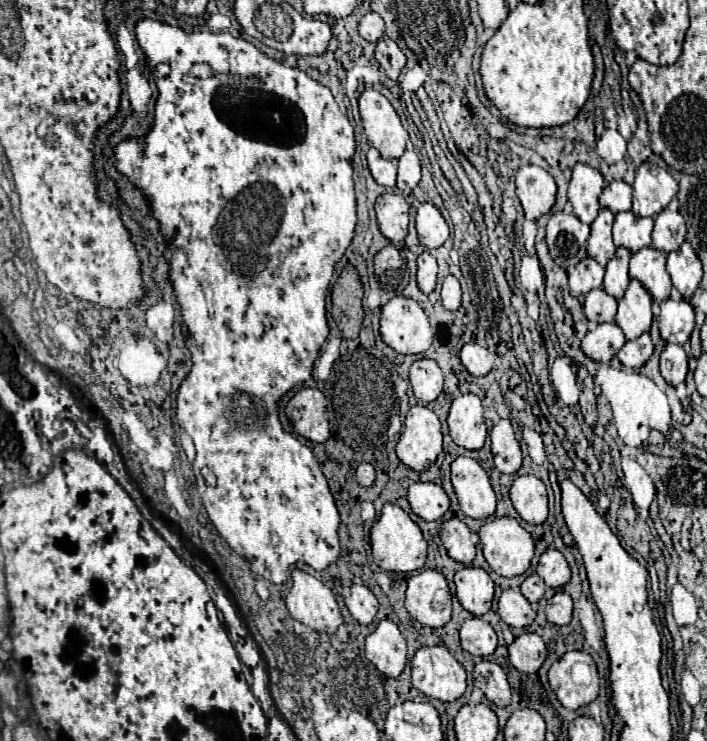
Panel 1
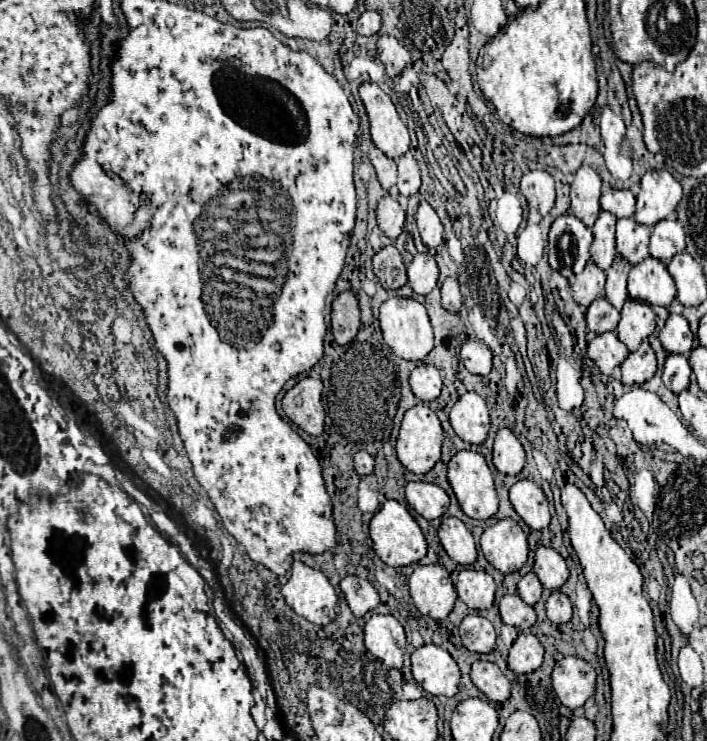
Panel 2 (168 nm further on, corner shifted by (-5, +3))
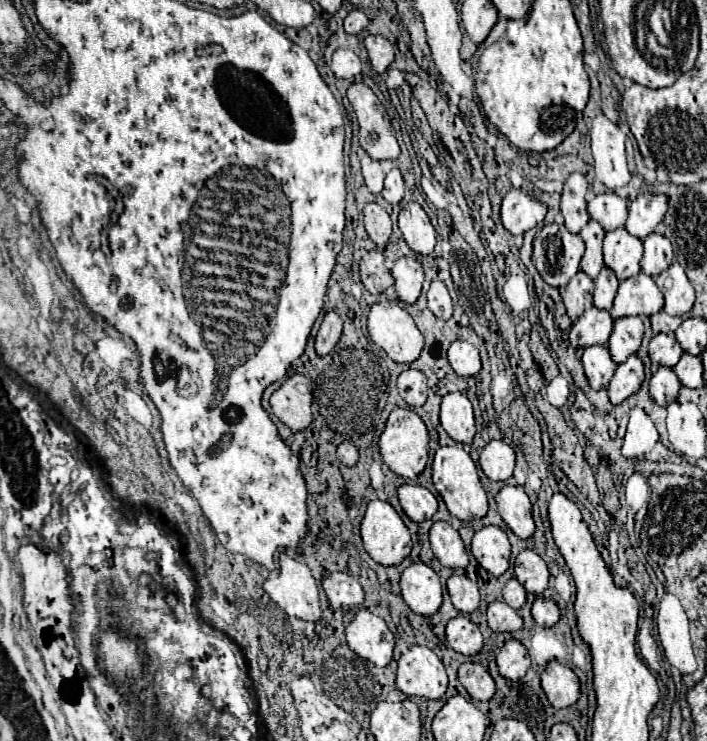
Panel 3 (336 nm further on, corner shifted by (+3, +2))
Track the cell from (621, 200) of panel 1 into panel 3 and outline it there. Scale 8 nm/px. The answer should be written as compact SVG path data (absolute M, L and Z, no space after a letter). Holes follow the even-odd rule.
M615 193L595 195L587 203L589 215L603 225L605 231L613 231L625 225L627 221L627 201Z

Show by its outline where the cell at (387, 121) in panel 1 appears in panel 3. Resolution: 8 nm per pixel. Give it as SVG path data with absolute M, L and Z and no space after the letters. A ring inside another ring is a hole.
M353 83L347 89L347 99L355 109L359 121L359 143L373 159L391 159L399 157L399 145L395 129L387 117L383 103L377 95L363 83Z

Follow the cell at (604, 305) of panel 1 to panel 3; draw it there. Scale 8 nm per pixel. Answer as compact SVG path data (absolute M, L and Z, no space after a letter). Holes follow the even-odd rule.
M587 307L583 315L573 323L569 341L575 349L585 349L591 345L605 345L613 329L613 317L605 309Z

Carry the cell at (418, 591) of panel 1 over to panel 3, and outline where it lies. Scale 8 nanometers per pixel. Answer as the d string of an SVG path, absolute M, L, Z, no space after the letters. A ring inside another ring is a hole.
M413 563L401 573L401 595L411 611L433 615L443 603L439 575L425 563Z

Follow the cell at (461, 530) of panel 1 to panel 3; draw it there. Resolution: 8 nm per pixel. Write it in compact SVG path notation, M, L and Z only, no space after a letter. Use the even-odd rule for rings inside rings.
M447 521L433 523L433 527L429 531L429 541L431 541L431 549L433 549L435 557L441 561L441 565L451 567L451 569L469 565L463 539L459 537L457 529L453 529L453 525L449 525Z

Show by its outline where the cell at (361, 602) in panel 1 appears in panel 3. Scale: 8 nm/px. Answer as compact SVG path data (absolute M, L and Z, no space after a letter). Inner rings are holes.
M331 573L323 581L323 589L327 593L327 599L333 607L339 609L355 609L365 601L363 589L357 581L357 577L351 577L347 573Z

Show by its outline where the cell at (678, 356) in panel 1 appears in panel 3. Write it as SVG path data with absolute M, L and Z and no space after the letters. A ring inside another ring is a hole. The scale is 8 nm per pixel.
M659 367L653 377L651 377L651 383L649 383L649 395L653 397L653 401L657 405L663 405L667 407L671 401L677 399L677 393L679 393L679 377L675 375L675 371L671 367Z

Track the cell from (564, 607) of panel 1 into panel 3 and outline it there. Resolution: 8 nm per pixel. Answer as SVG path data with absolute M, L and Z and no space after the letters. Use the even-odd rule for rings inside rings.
M537 597L533 607L531 607L533 619L543 625L543 627L551 627L559 621L559 607L555 601L547 601L545 597Z

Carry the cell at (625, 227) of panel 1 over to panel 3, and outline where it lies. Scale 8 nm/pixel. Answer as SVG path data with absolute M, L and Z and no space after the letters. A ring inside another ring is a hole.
M627 229L607 231L603 243L605 265L615 271L617 279L629 279L639 273L639 261L643 255L641 239L627 233Z

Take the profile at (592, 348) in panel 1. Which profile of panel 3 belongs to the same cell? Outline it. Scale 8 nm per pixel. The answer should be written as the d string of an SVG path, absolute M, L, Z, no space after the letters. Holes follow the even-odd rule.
M591 345L583 351L583 369L585 369L585 375L589 379L589 385L593 389L601 389L601 387L607 387L615 369L617 369L617 363L613 361L609 349L605 345Z

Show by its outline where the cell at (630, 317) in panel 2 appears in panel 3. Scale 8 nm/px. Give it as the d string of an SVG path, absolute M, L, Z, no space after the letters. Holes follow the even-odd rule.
M637 315L615 319L613 333L611 333L609 343L607 343L615 363L623 363L623 361L627 361L629 355L637 353L637 349L641 347L643 331L645 331L643 321Z

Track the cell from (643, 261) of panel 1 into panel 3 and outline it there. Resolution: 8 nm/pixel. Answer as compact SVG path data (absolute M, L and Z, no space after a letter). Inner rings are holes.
M643 271L627 281L619 283L619 291L615 303L611 307L611 317L625 315L655 315L663 309L663 293L659 293L651 275Z

